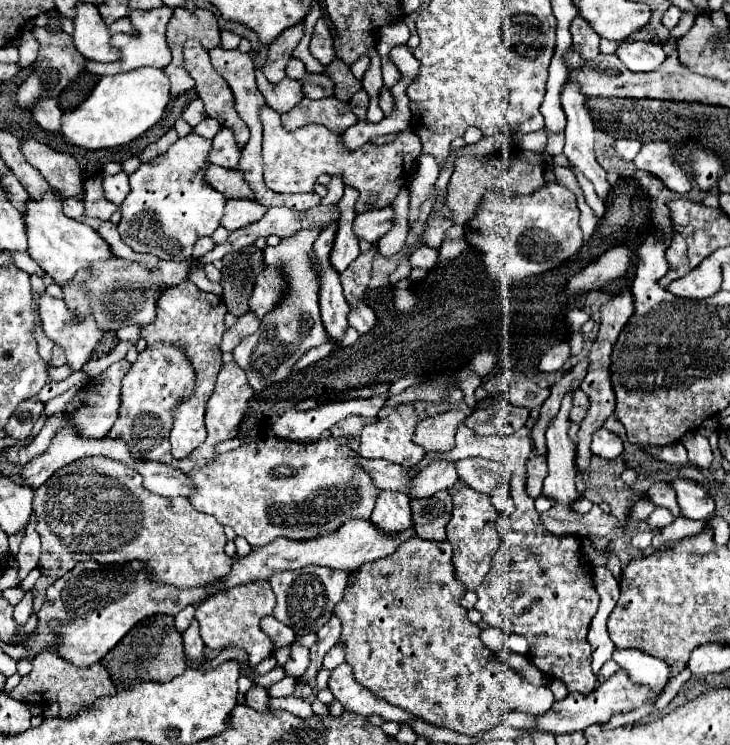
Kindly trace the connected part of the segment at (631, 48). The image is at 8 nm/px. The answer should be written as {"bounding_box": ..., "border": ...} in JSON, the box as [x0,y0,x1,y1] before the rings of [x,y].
{"bounding_box":[617,41,667,73],"border":[[[633,41],[633,43],[623,43],[621,49],[617,49],[617,57],[625,63],[627,69],[649,73],[655,71],[655,67],[659,67],[667,55],[663,47],[657,43]]]}

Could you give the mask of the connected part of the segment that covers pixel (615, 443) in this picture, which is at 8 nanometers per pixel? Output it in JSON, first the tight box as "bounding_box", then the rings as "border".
{"bounding_box":[591,429,623,459],"border":[[[597,429],[593,433],[593,443],[591,443],[591,453],[599,455],[603,459],[615,459],[623,453],[623,441],[619,435],[607,431],[607,429]]]}

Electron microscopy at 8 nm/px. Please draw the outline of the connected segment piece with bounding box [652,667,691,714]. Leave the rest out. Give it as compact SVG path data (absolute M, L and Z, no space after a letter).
M686 667L679 673L679 676L671 680L668 686L665 688L664 692L657 699L654 710L654 714L662 714L663 709L672 701L680 688L686 683L686 681L691 677L691 672L689 668Z

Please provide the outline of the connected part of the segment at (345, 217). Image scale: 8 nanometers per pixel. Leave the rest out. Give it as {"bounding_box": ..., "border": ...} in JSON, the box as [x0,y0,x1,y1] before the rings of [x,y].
{"bounding_box":[331,213,359,273],"border":[[[343,213],[339,219],[339,229],[335,235],[335,243],[331,249],[331,265],[343,273],[351,261],[357,259],[359,255],[359,243],[353,233],[353,213]]]}

